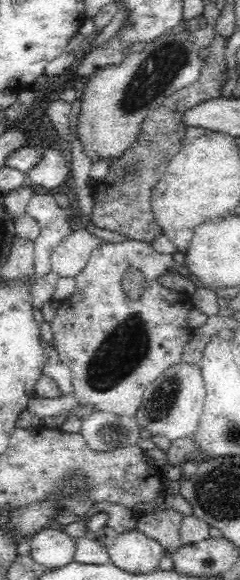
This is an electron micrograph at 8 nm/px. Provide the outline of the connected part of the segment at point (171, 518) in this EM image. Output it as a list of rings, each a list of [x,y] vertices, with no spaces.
[[[167,506],[165,510],[139,516],[136,530],[157,540],[163,546],[163,550],[173,553],[182,544],[179,531],[184,518],[184,514]]]

